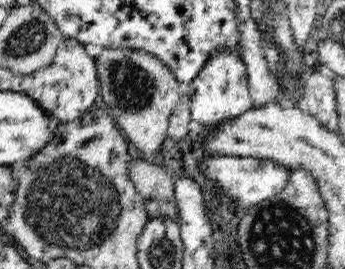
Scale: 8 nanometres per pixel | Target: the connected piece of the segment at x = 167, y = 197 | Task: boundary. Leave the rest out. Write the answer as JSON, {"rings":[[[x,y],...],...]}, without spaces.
{"rings":[[[128,159],[126,167],[128,178],[145,200],[149,217],[169,216],[177,220],[171,173],[145,159]]]}

